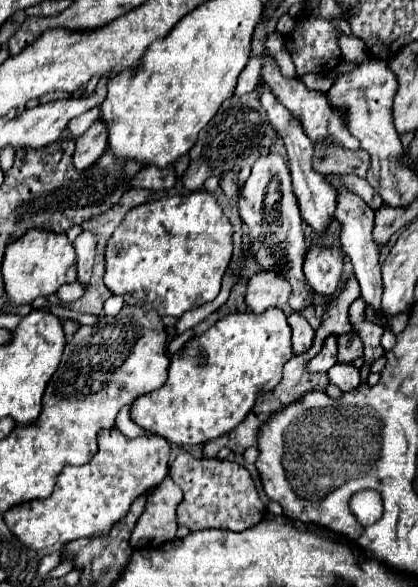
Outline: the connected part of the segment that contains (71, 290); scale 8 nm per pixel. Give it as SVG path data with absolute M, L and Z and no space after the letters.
M75 280L75 282L71 282L71 284L65 284L65 286L59 288L57 296L59 296L63 302L75 302L75 300L79 300L79 298L83 296L83 284L81 284L79 280Z

